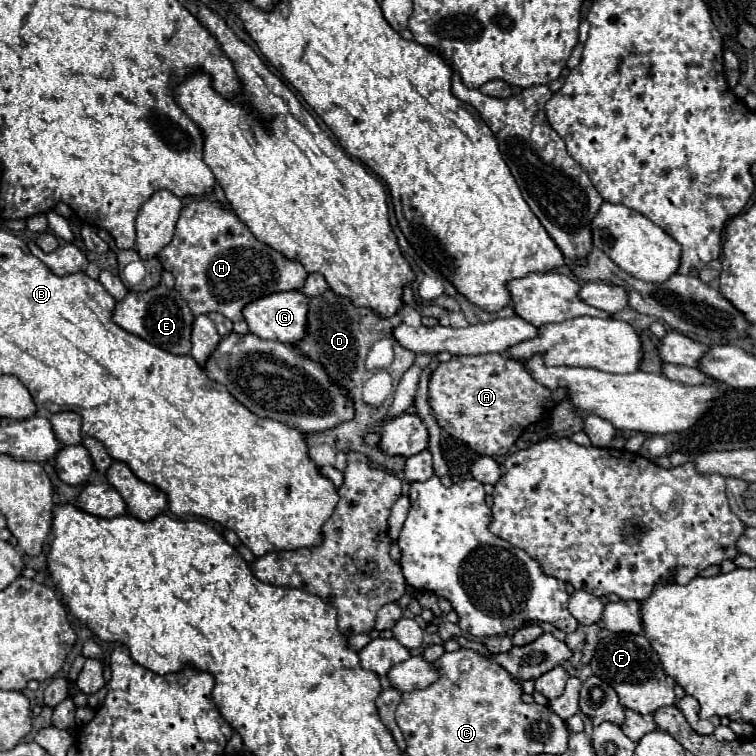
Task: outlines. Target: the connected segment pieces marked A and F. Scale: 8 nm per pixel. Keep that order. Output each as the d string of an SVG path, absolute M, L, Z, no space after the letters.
M487 353L487 355L455 355L449 363L441 363L429 383L429 403L435 413L439 427L443 427L449 435L459 441L465 441L473 451L479 455L499 457L507 455L519 435L525 431L527 425L537 423L539 417L547 411L547 405L555 405L567 397L565 387L547 389L541 385L523 363L507 359L501 353Z
M601 633L599 647L591 659L593 675L607 681L619 695L619 701L625 709L637 711L641 715L655 713L661 707L673 705L675 679L663 671L659 655L653 651L645 635L633 633Z

